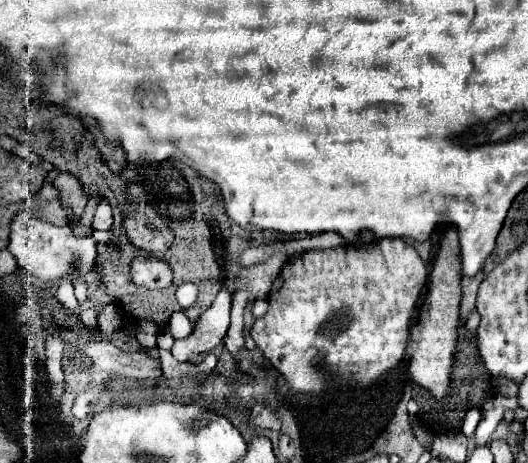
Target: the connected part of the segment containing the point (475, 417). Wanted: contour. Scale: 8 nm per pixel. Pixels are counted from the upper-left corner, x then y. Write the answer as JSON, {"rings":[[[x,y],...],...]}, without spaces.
{"rings":[[[471,408],[465,416],[465,422],[463,422],[463,434],[465,436],[471,436],[477,428],[477,422],[479,422],[479,410],[477,408]]]}

